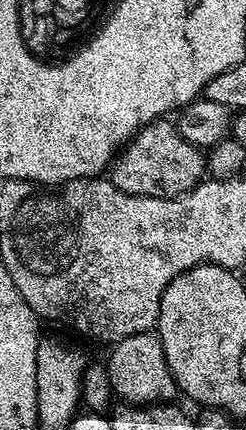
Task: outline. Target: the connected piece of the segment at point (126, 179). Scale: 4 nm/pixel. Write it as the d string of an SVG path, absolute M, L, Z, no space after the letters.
M162 117L142 127L125 144L115 160L115 166L111 171L111 181L119 190L128 195L174 199L197 186L206 178L206 175L207 168L202 148L187 142L177 132L176 122Z

